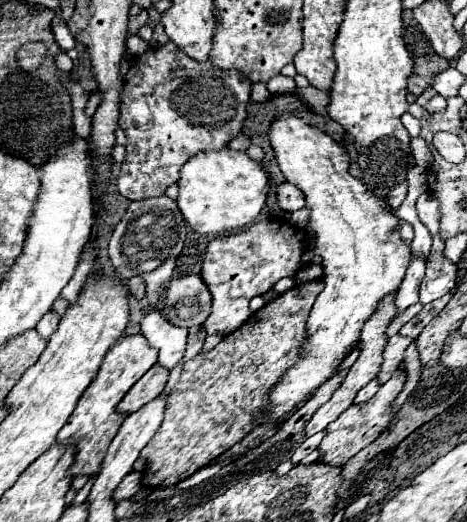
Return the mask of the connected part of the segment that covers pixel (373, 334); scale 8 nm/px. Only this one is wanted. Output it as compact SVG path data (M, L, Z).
M393 292L393 296L389 296L389 300L381 300L381 308L377 308L377 316L373 316L373 320L369 320L369 324L365 324L365 328L361 330L361 340L357 344L359 346L359 358L357 358L357 362L353 364L353 368L349 370L349 374L343 378L341 386L335 390L335 394L331 396L331 400L327 404L323 404L313 414L313 418L305 426L305 434L307 436L313 436L313 434L325 430L337 416L341 416L341 412L345 412L353 404L353 400L355 400L357 392L361 390L361 386L365 386L365 384L369 384L369 380L377 378L377 372L379 372L381 360L383 360L383 348L387 344L387 328L389 328L391 320L395 318L395 314L397 314L397 306L395 306L395 292Z

